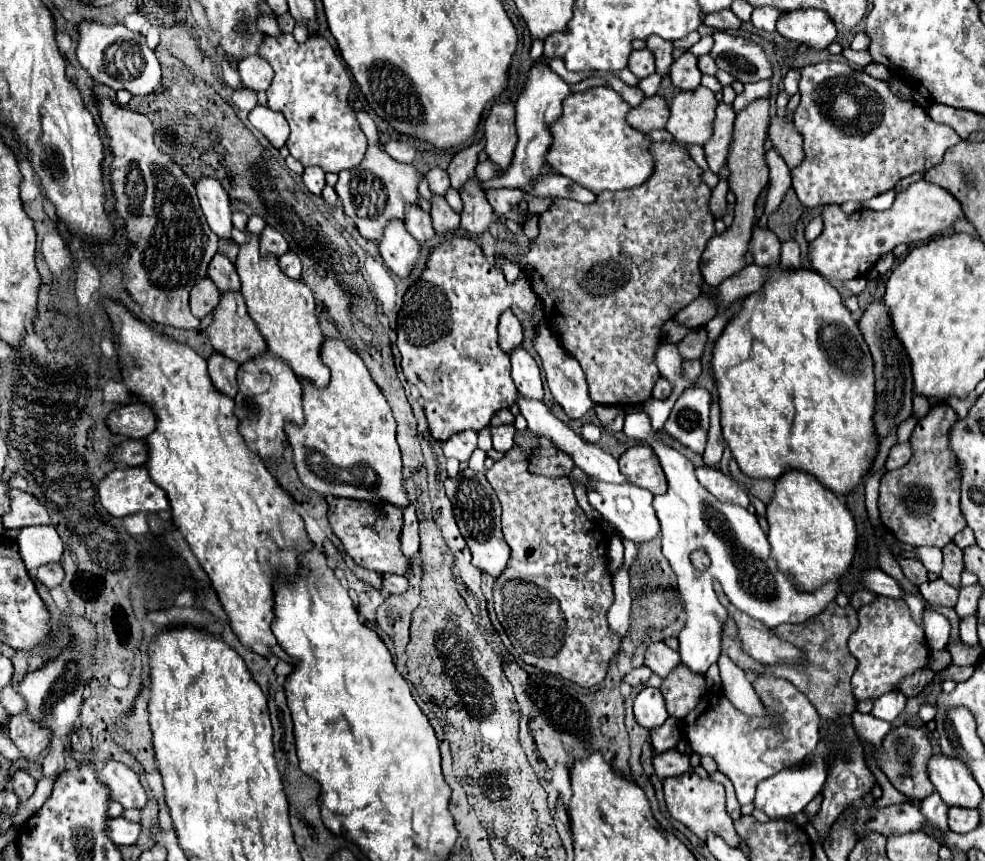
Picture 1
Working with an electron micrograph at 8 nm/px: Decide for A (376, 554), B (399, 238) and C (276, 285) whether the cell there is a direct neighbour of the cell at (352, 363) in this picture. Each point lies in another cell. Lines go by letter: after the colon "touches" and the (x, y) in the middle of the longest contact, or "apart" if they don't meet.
A: touches (370, 502)
B: apart
C: touches (326, 365)

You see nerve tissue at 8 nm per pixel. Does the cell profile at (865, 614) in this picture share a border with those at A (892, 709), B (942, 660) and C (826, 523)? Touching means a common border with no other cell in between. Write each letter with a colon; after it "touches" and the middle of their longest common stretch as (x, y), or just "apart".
A: touches (883, 694)
B: touches (928, 658)
C: apart

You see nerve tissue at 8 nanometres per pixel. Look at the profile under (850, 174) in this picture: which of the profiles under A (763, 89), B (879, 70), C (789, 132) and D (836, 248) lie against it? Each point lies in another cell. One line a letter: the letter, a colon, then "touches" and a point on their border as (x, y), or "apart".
A: apart
B: touches (875, 77)
C: touches (802, 144)
D: touches (833, 202)

